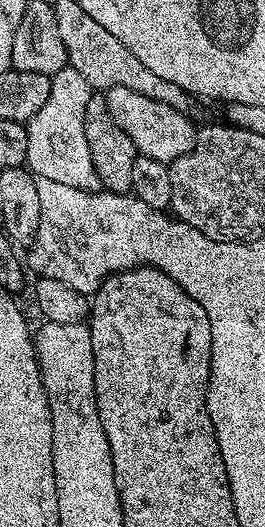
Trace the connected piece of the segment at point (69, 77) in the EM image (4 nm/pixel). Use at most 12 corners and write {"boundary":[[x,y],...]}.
{"boundary":[[55,70],[25,123],[26,166],[85,190],[98,182],[84,108],[92,87]]}

